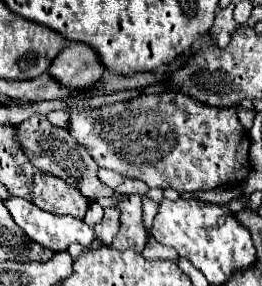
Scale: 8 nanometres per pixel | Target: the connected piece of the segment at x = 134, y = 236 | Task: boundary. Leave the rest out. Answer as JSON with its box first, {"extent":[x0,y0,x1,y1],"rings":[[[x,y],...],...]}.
{"extent":[111,195,147,253],"rings":[[[121,195],[117,209],[121,211],[121,229],[119,229],[117,237],[113,239],[111,247],[115,247],[115,249],[129,247],[129,249],[141,253],[147,243],[145,227],[141,221],[141,197],[139,195]]]}

